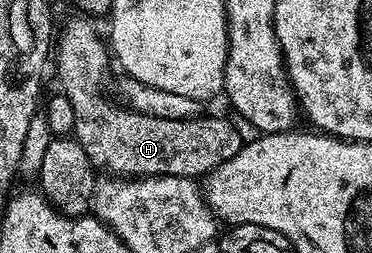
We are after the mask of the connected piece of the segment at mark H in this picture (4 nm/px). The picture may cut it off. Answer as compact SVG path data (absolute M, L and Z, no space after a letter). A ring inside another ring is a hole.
M86 18L83 19L71 19L63 27L63 32L58 32L57 35L57 50L54 52L54 60L57 61L57 67L59 69L59 79L63 82L61 87L62 94L67 95L69 101L73 105L73 117L75 118L75 127L73 130L73 138L81 145L81 149L85 149L85 153L89 153L89 161L100 172L106 173L111 177L142 177L142 176L158 176L158 175L176 175L176 176L195 176L203 177L208 173L215 170L216 167L221 166L225 161L229 161L229 157L233 157L238 151L243 148L245 142L244 136L239 136L239 131L230 123L227 119L207 119L207 117L200 117L187 120L165 120L160 117L143 116L139 112L132 111L127 106L124 106L122 102L116 101L114 98L106 99L103 96L103 54L108 54L109 47L101 36L95 32L95 27Z

